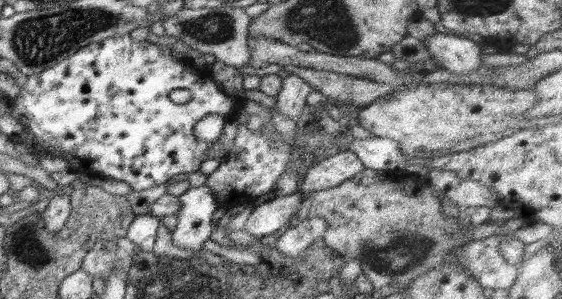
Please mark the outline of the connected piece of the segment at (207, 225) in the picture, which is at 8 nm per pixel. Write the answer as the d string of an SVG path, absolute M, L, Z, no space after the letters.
M207 185L189 187L179 196L181 207L177 211L177 226L172 230L173 245L192 250L192 261L199 261L196 256L203 249L203 243L209 239L213 230L213 214L219 204Z

